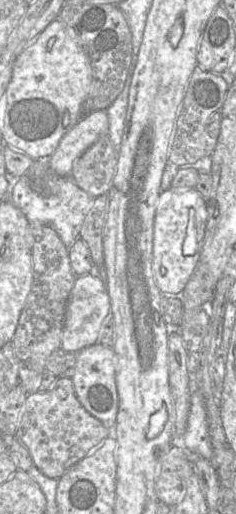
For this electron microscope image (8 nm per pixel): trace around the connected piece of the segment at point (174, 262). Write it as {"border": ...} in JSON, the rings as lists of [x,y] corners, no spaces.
{"border":[[[171,187],[160,192],[154,217],[152,268],[162,295],[184,290],[200,260],[207,220],[207,201],[195,187]]]}

